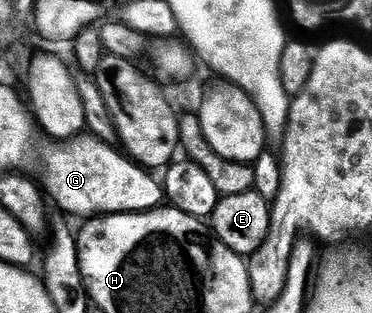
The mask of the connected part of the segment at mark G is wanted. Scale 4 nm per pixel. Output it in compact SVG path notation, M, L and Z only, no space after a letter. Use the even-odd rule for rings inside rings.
M79 136L69 144L55 145L58 147L42 158L41 181L55 207L67 215L79 214L82 220L89 220L107 214L143 214L145 210L156 210L163 205L163 183L154 179L147 167L139 166L117 149L114 151L102 142L86 137Z

